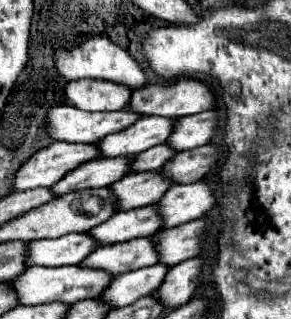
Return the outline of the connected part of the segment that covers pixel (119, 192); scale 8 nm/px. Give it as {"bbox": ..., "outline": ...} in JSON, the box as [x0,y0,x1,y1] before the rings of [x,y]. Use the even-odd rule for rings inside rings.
{"bbox":[110,170,174,210],"outline":[[[160,170],[140,172],[140,174],[128,174],[122,180],[114,182],[110,188],[118,198],[118,210],[134,210],[142,206],[156,204],[160,200],[160,194],[174,186],[160,174]]]}

